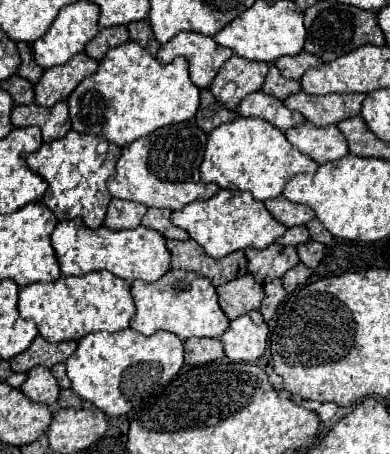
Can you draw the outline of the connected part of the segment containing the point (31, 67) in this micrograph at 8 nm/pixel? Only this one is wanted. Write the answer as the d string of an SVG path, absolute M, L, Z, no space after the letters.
M21 41L19 53L21 53L21 67L19 67L17 73L19 73L23 79L27 79L27 81L31 81L31 83L35 85L35 83L39 81L39 77L43 75L43 67L39 67L39 65L35 63L33 53L31 53L31 45L29 45L29 43Z

